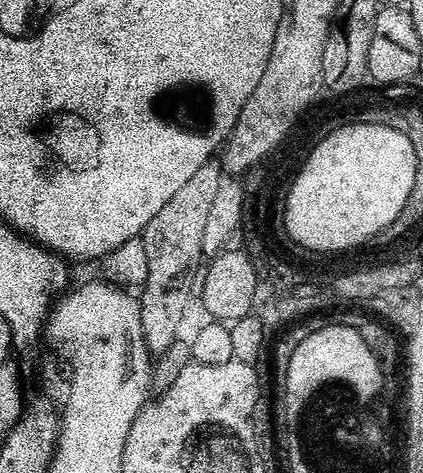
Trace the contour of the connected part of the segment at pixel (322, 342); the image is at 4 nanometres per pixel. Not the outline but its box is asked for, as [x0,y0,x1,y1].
[284,322,384,414]

